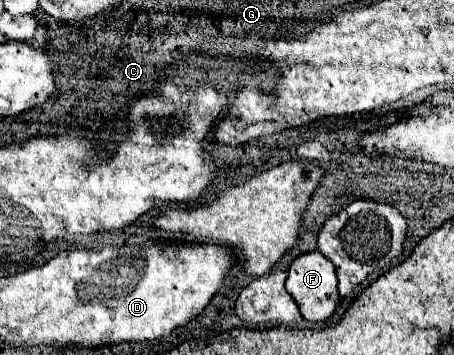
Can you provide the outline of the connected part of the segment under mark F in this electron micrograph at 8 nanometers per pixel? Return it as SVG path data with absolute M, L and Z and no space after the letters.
M311 251L305 255L299 255L291 267L289 267L289 275L287 275L287 283L285 283L287 291L291 293L291 297L295 299L295 303L299 305L301 315L307 321L327 321L335 309L341 303L341 297L337 293L337 275L333 269L333 263L329 263L319 251Z

